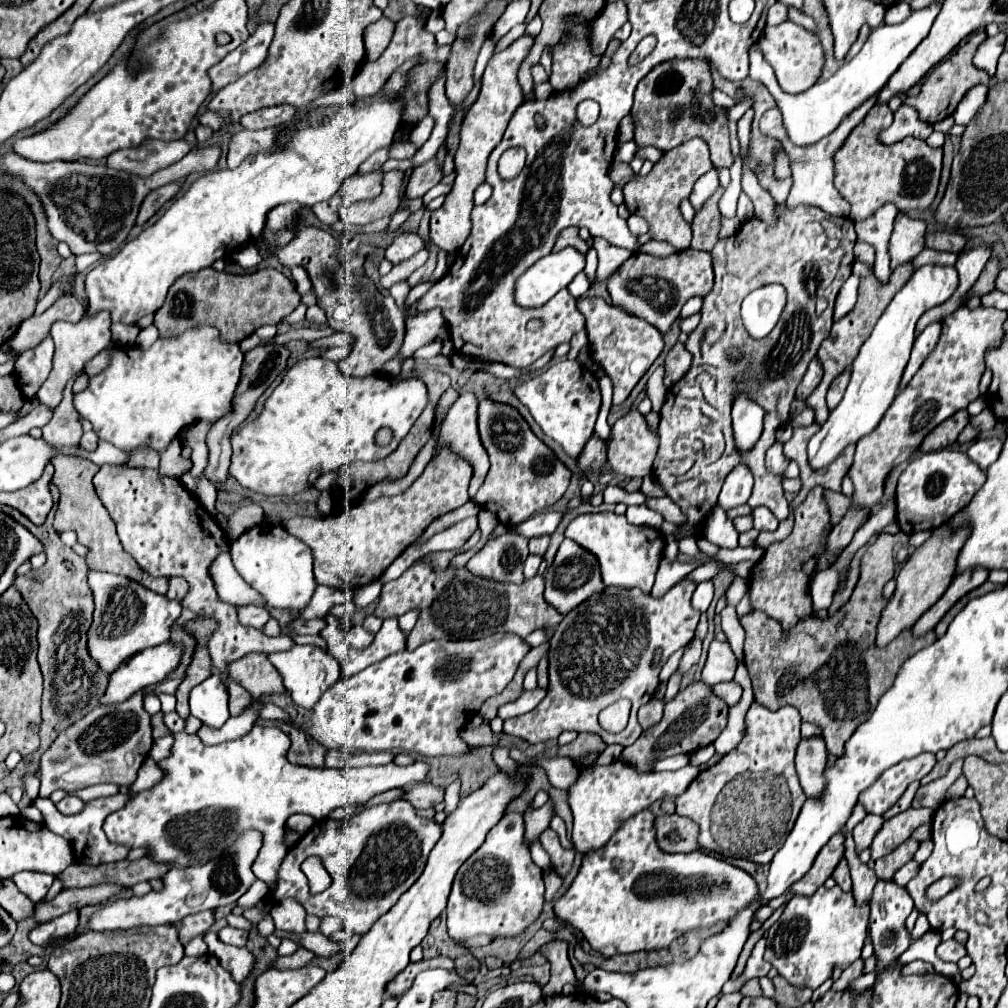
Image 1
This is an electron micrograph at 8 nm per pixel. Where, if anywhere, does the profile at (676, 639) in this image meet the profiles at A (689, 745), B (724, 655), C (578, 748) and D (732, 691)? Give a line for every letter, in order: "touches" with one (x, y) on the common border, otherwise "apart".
A: touches (635, 739)
B: apart
C: touches (595, 734)
D: apart

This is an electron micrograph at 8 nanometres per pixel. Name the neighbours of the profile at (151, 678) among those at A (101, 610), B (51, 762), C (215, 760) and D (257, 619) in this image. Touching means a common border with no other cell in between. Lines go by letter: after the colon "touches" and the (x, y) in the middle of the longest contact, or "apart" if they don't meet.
A: touches (138, 652)
B: touches (122, 701)
C: apart
D: apart

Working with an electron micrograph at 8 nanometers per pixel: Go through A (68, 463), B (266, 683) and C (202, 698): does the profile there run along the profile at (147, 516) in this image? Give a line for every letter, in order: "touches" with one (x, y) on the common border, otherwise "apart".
A: touches (116, 531)
B: touches (240, 658)
C: touches (220, 677)

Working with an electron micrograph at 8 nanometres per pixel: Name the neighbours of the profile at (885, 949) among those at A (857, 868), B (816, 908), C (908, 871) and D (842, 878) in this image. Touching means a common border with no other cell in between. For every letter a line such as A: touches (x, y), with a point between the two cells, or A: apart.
A: touches (873, 889)
B: touches (868, 917)
C: touches (898, 884)
D: apart

